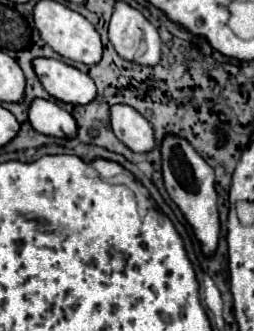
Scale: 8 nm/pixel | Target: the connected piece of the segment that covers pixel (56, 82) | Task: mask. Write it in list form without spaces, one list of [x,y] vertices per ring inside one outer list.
[[[35,57],[33,69],[47,93],[59,101],[85,105],[95,99],[97,89],[89,75],[81,73],[77,67],[67,65],[59,59],[49,57]]]

